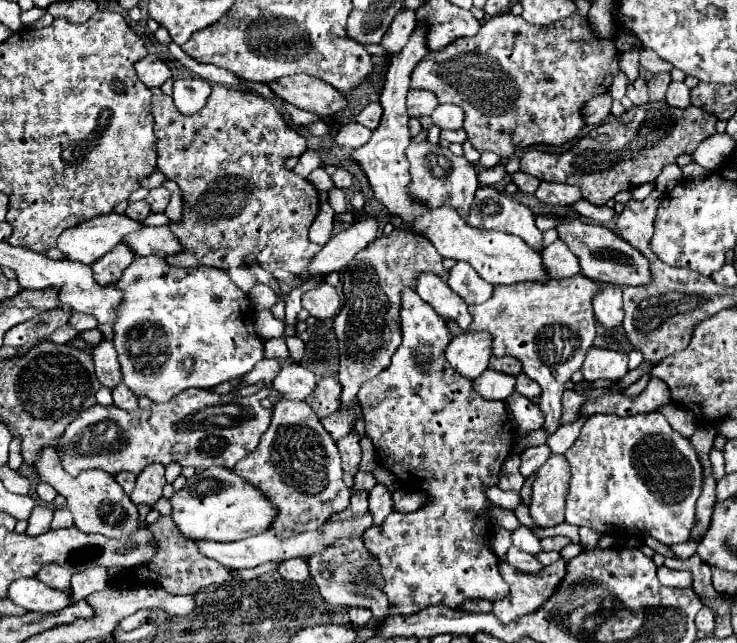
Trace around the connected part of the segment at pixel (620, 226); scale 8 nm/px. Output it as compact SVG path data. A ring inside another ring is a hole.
M654 189L644 201L630 199L624 211L618 215L616 231L632 247L650 247L650 239L654 233L652 221L658 211L660 199L662 199L662 193Z

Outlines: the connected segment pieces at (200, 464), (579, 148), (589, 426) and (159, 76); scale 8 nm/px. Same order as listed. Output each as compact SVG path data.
M262 359L256 367L244 375L236 389L264 381L266 387L252 397L240 397L236 389L234 395L214 395L208 389L190 389L170 399L168 403L154 403L150 409L124 411L116 405L102 407L92 405L82 411L76 421L68 425L64 435L58 439L58 451L62 455L62 465L70 475L78 475L88 469L104 469L110 475L122 471L140 473L150 463L180 463L182 467L208 469L212 465L224 465L232 469L242 457L252 453L270 425L272 411L262 409L260 401L268 397L274 377L280 371L276 359Z
M646 103L642 107L632 107L626 111L624 119L612 119L610 123L604 123L596 127L590 135L580 137L574 143L574 149L562 155L550 155L540 151L526 151L520 157L520 171L538 177L540 181L552 181L552 183L566 183L566 185L578 185L582 189L582 197L590 201L592 205L606 205L618 191L634 189L642 183L654 181L664 165L676 163L676 157L682 153L694 153L696 147L712 137L716 133L716 117L708 115L706 111L698 107L688 109L676 109L668 103Z
M660 411L644 413L644 415L636 415L636 417L592 415L590 419L586 419L578 441L566 453L566 459L572 469L572 483L570 483L570 491L568 491L568 499L566 499L566 521L568 523L578 525L578 527L584 525L584 527L590 527L602 535L610 535L610 537L646 537L646 535L650 535L664 545L676 545L676 543L684 543L690 539L692 527L696 527L696 499L700 497L700 491L704 487L704 471L702 471L700 457L696 455L696 449L692 447L690 439L682 437L678 431L674 431Z
M146 55L144 59L140 59L136 65L136 75L138 79L146 85L146 87L162 87L166 79L172 77L170 67L158 57L158 55Z

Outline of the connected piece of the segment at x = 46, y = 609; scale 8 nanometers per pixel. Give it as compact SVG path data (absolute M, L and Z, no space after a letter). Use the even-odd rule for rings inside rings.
M36 577L16 579L8 589L8 597L26 611L38 613L54 613L74 603L70 591L56 591L46 583L40 583Z

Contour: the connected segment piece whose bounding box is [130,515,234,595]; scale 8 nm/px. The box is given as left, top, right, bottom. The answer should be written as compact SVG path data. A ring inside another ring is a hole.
M162 515L156 523L152 523L148 527L158 541L158 551L156 551L156 555L150 563L130 571L130 583L160 585L172 595L192 595L192 593L198 593L202 587L220 585L220 583L226 583L226 581L234 579L234 575L228 567L222 567L214 559L208 559L208 557L200 555L198 547L190 539L184 539L180 535L180 531L176 531L176 523L172 523L170 517Z

